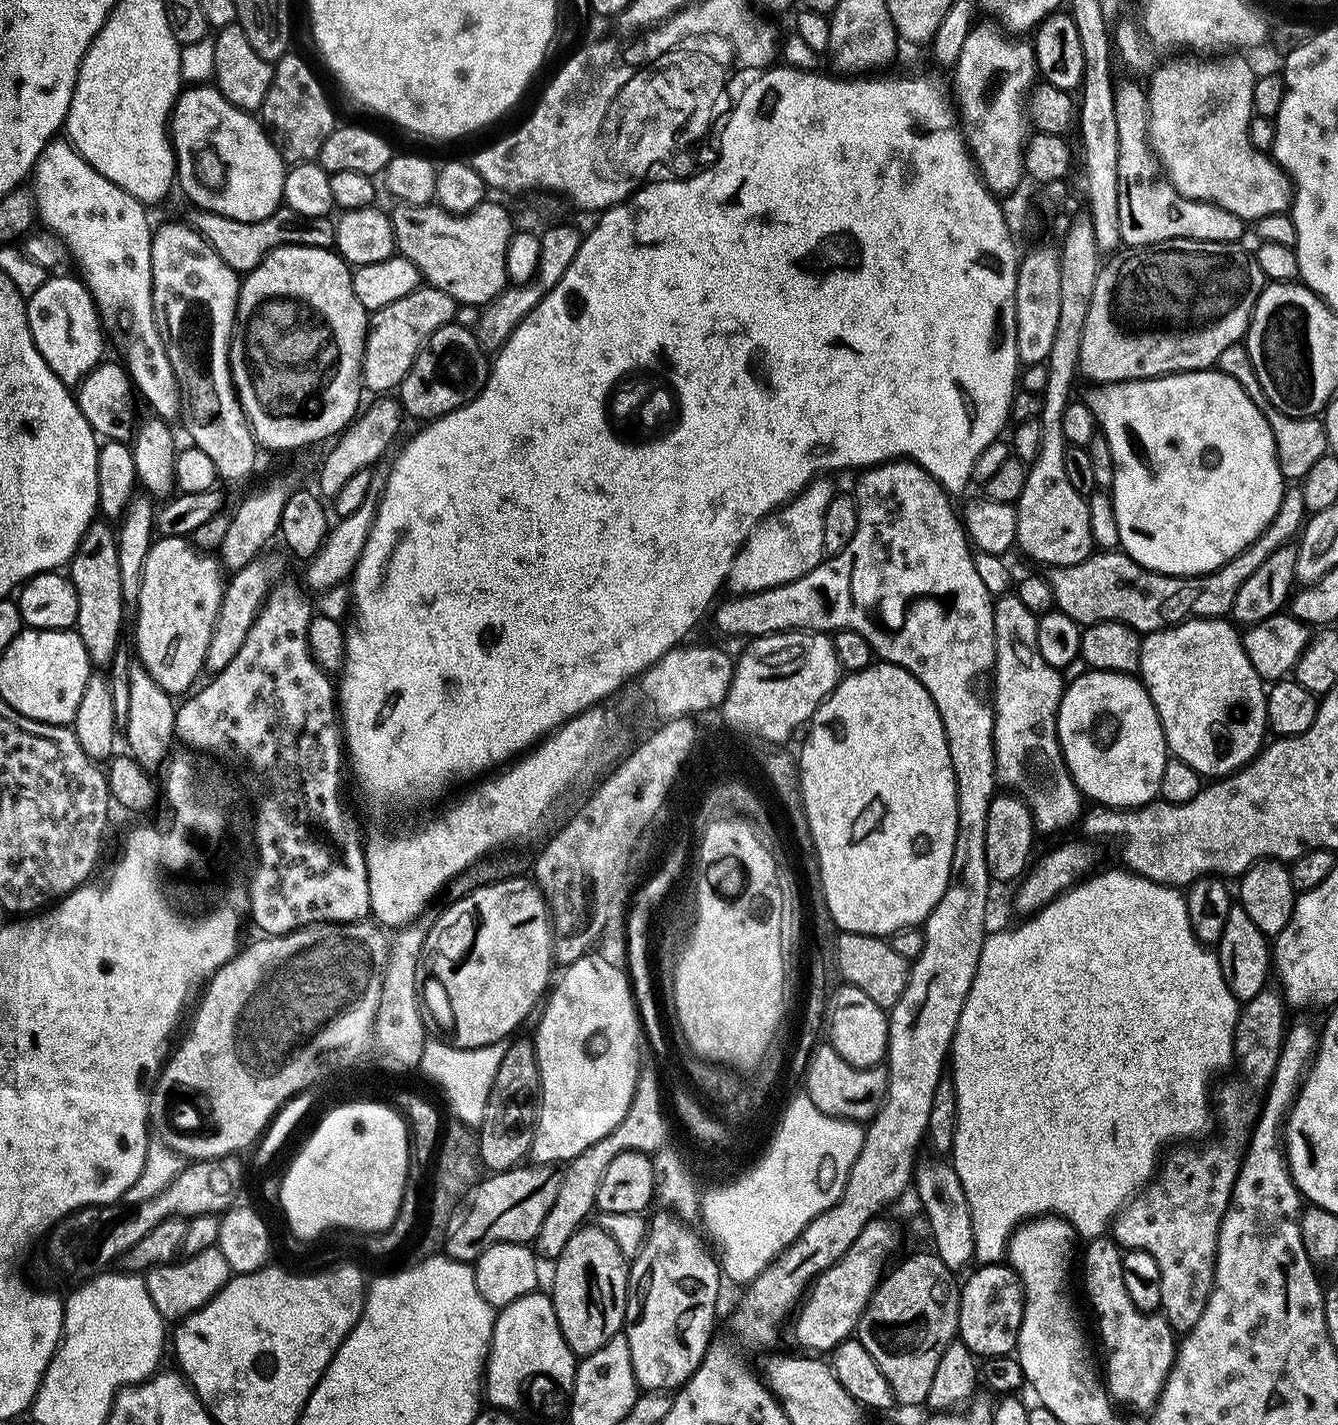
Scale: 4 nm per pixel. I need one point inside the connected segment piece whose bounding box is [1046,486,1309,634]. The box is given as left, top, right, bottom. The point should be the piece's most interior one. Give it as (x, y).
(1108, 585)

